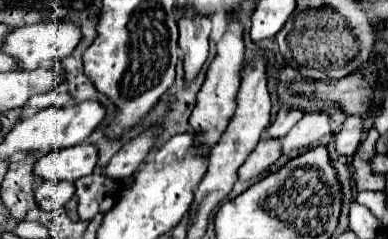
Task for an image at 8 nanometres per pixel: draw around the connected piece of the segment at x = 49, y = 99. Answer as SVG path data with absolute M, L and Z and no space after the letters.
M57 88L55 90L49 90L47 94L41 94L41 96L33 96L27 106L29 108L47 108L47 106L63 106L63 104L69 104L71 102L71 96L67 92L59 92Z

